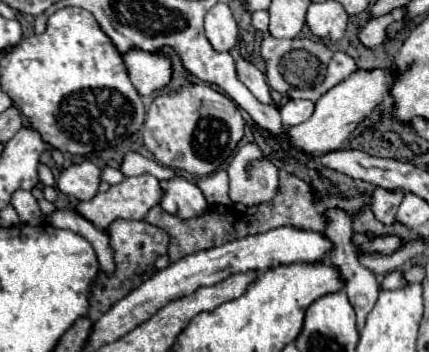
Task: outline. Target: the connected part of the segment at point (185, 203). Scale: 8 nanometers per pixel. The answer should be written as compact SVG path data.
M177 175L173 179L161 181L161 191L163 191L163 197L159 205L167 213L189 219L207 209L207 199L203 191L193 181L187 181L185 177Z

